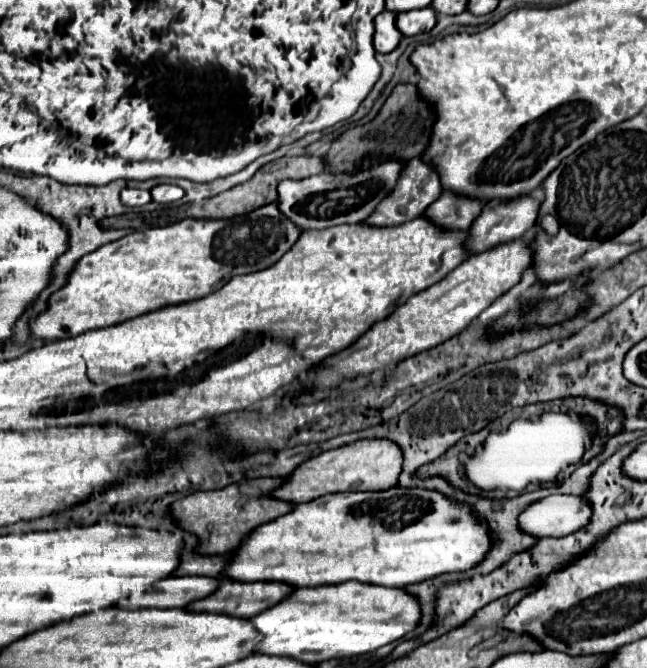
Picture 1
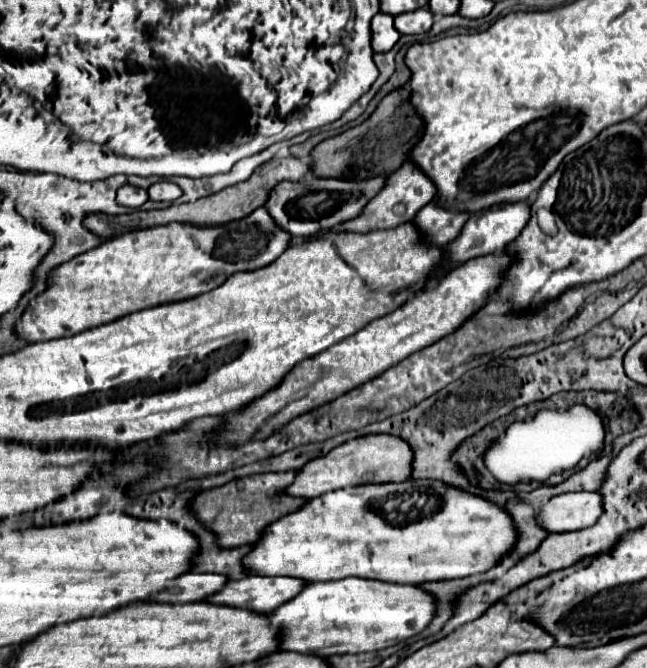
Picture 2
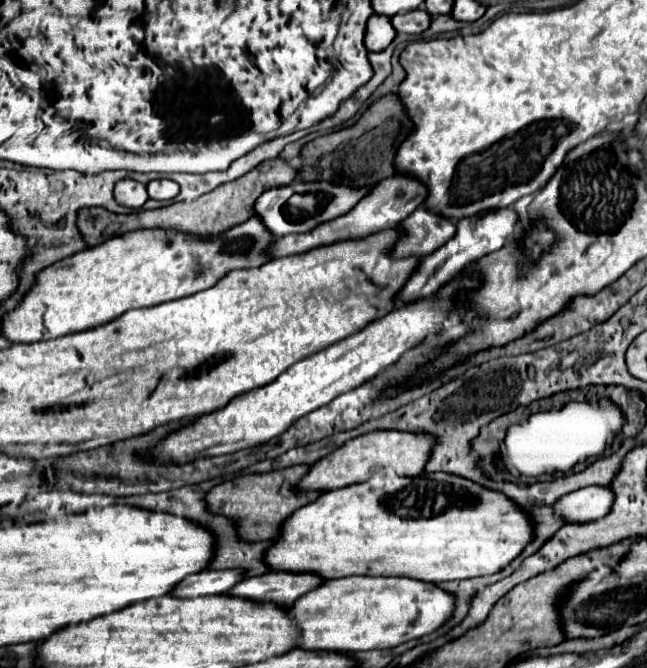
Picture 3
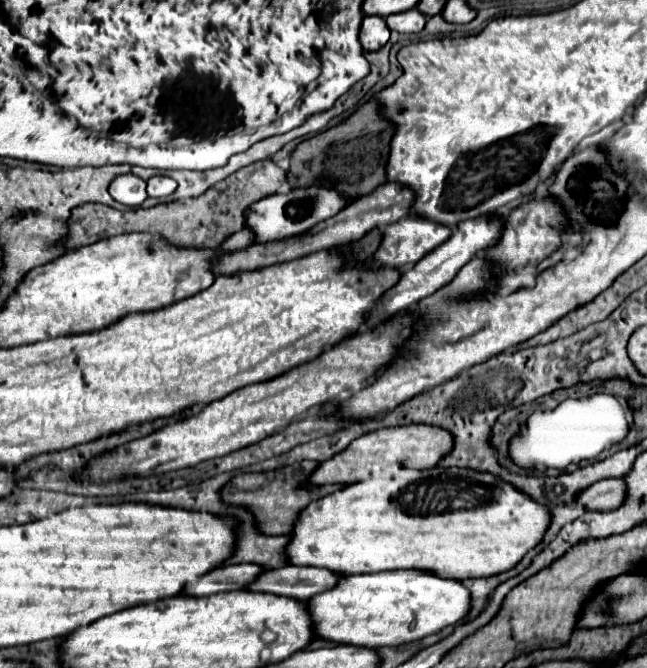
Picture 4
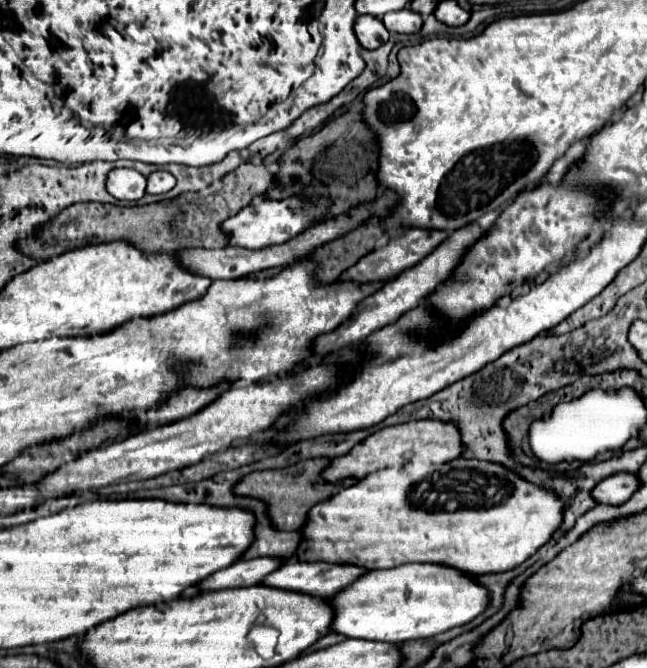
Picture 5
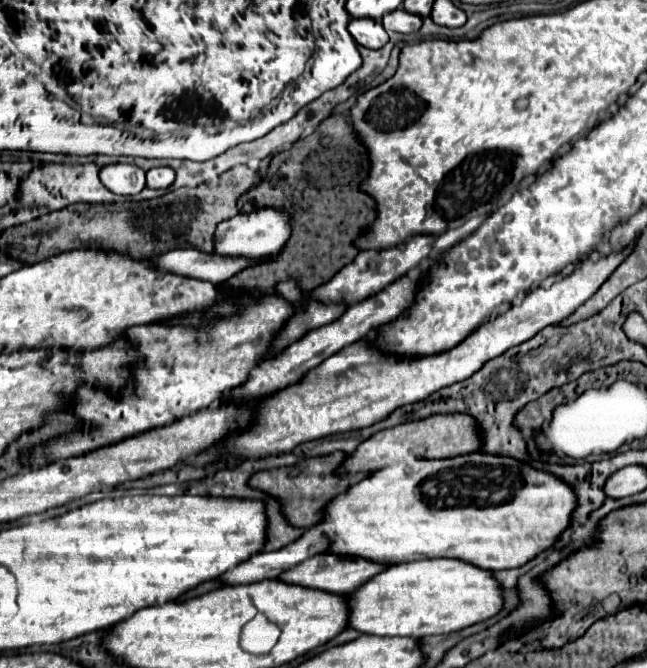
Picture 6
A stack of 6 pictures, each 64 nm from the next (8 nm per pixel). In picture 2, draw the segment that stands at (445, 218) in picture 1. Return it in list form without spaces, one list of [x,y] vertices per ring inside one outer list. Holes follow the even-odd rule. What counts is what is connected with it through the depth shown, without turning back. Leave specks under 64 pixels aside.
[[[434,200],[418,212],[414,224],[432,244],[448,244],[462,232],[468,218],[470,214],[464,216],[464,212],[448,212]]]

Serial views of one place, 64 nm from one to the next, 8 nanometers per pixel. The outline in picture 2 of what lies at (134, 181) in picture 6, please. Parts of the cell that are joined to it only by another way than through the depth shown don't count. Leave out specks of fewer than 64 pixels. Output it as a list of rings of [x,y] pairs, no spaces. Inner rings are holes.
[[[124,184],[118,190],[118,204],[128,206],[128,208],[140,208],[148,200],[148,192],[130,184]]]

